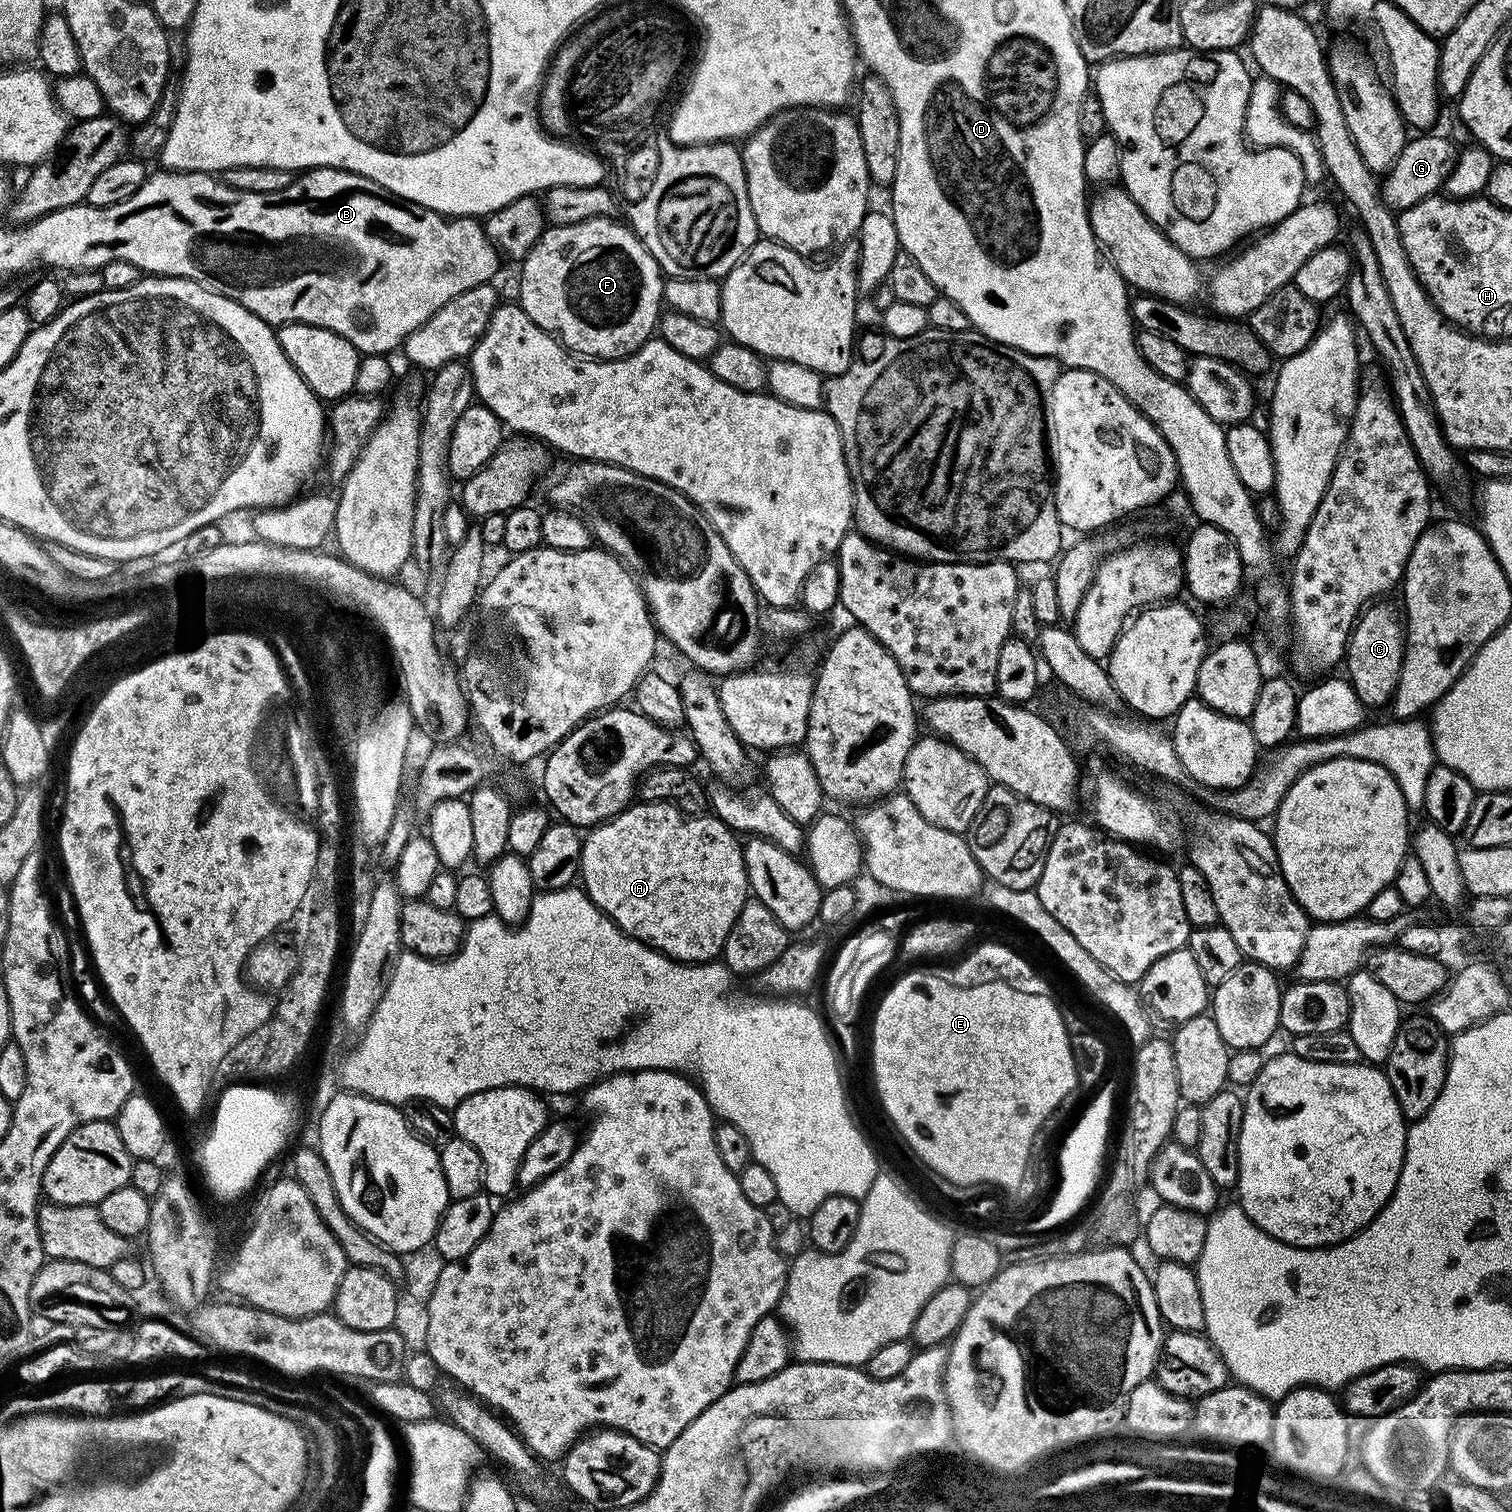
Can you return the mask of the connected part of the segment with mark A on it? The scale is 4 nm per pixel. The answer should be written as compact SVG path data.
M633 802L629 804L627 810L619 812L605 824L597 824L596 827L587 829L582 840L578 880L586 895L594 902L594 906L601 908L627 936L642 941L643 944L655 948L657 952L669 956L672 960L686 964L707 964L715 961L723 953L726 934L730 934L730 926L734 926L734 918L738 918L742 906L750 898L744 850L741 841L736 840L739 840L737 833L723 824L715 814L689 814L681 812L675 804L667 802Z

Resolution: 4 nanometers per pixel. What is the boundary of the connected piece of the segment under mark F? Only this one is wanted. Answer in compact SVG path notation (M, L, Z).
M595 216L582 222L574 222L566 226L548 226L544 233L538 238L538 242L530 250L530 254L519 265L520 268L520 297L518 303L522 311L534 321L544 332L548 332L563 344L569 352L581 357L593 360L620 360L624 356L629 356L631 352L637 352L646 341L653 339L657 331L662 315L662 305L664 304L664 281L666 279L661 272L658 262L652 253L640 252L640 247L644 244L636 237L635 232L627 223L619 224L616 218L606 216Z

